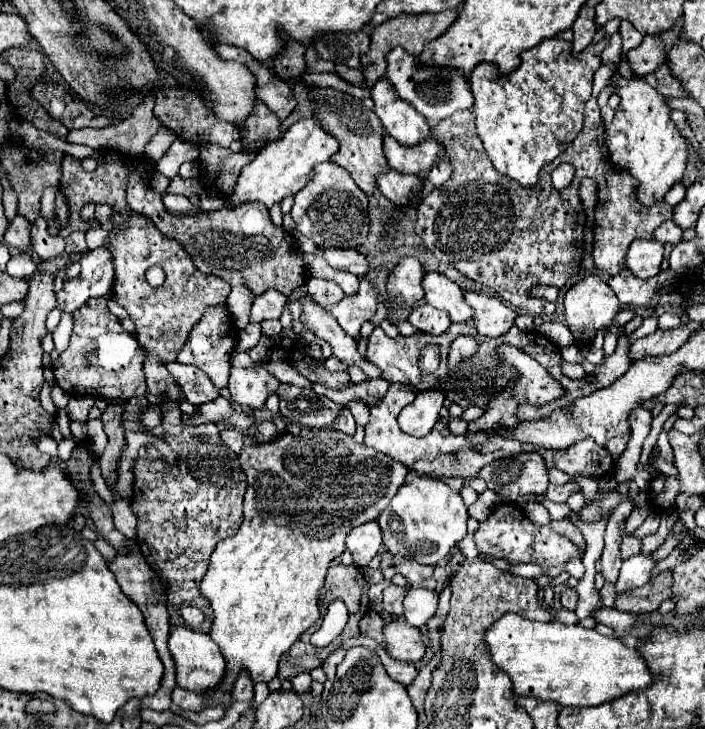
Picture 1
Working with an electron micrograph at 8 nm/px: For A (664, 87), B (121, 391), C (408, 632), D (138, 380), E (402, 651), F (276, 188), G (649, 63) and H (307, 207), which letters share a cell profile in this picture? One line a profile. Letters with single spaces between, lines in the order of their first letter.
A
B D
C E
F
G
H

